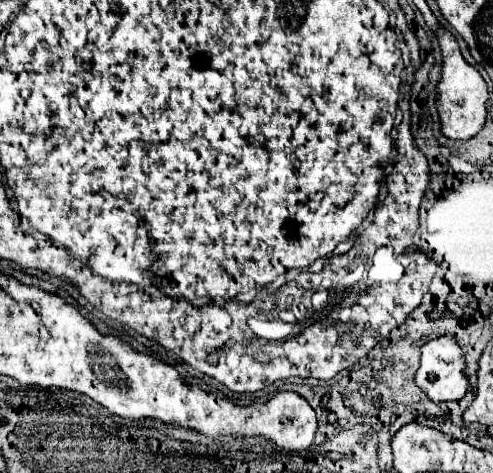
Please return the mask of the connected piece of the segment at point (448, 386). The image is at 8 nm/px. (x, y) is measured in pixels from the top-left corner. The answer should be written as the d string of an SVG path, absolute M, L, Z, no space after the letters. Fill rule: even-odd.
M447 336L435 338L421 348L421 364L419 364L419 370L415 374L415 382L423 390L423 394L429 396L435 404L449 402L449 400L461 400L465 396L469 382L467 382L467 376L463 372L465 364L463 364L461 356L463 356L461 348Z

